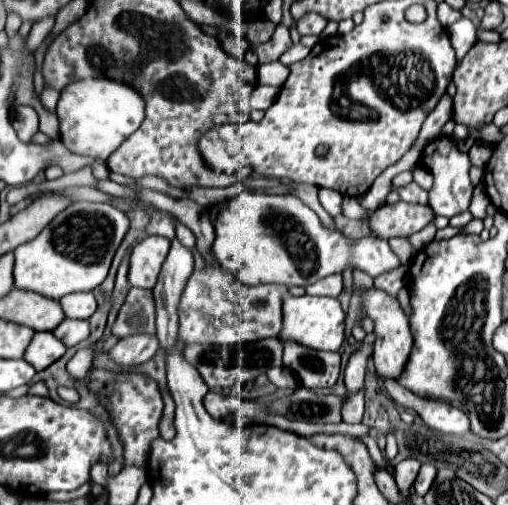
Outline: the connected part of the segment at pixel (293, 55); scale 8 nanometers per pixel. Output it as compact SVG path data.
M294 44L290 50L286 50L286 52L280 56L280 62L286 64L286 66L290 66L292 62L298 62L300 58L306 58L308 52L310 52L310 48L306 48L306 46L302 46L302 44Z

